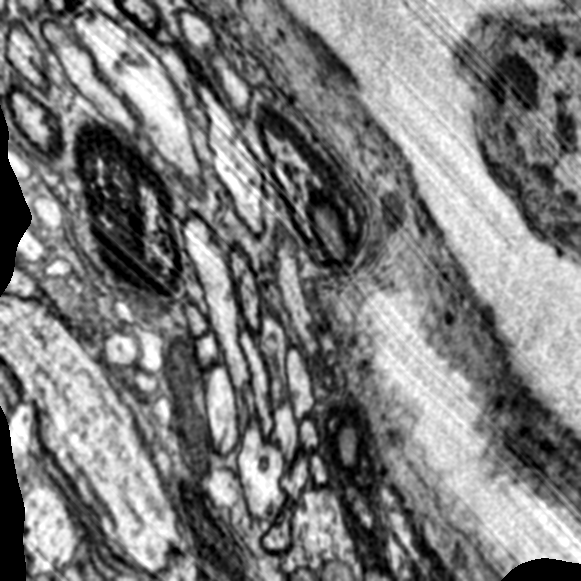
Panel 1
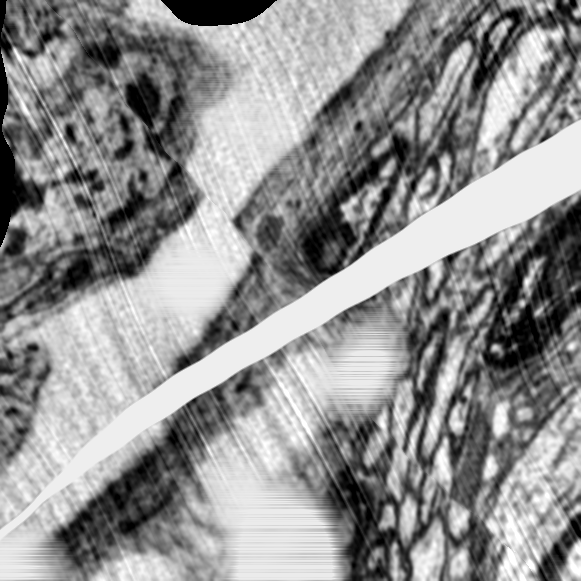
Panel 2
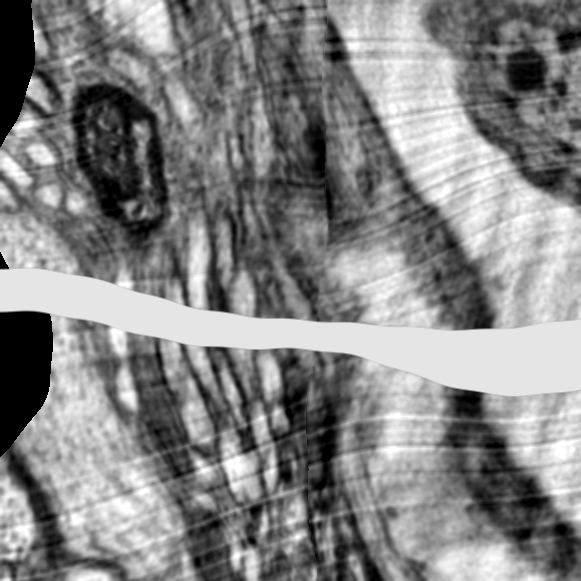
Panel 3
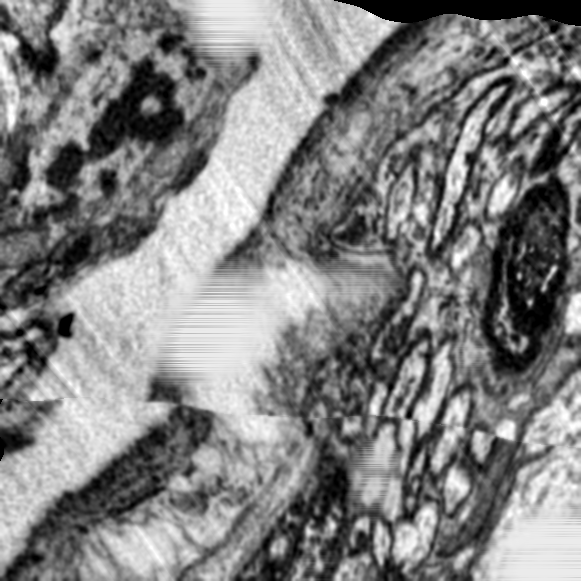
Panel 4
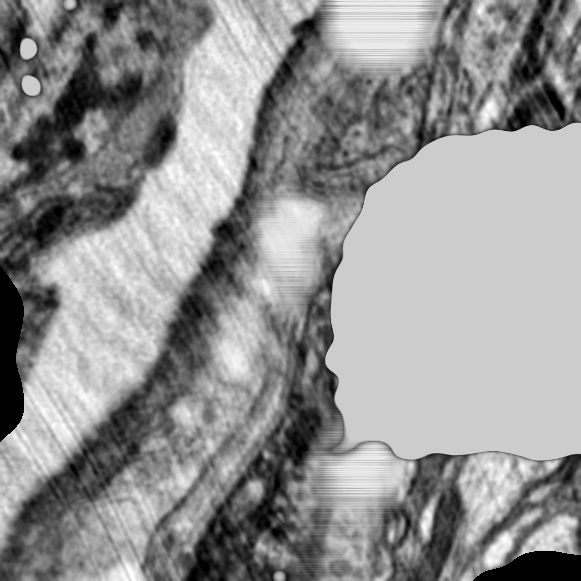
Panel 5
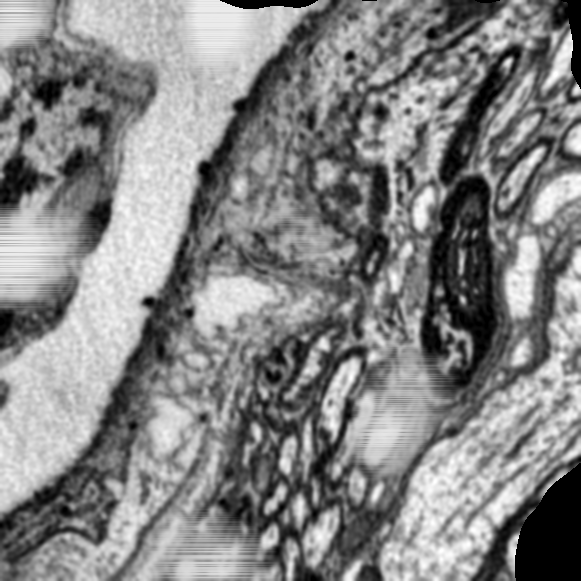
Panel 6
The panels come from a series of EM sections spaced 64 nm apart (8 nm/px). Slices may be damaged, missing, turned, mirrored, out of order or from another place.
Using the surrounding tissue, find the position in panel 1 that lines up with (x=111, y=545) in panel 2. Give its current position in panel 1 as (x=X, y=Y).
(x=560, y=495)

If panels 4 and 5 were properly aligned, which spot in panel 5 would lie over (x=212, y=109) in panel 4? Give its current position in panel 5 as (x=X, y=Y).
(x=166, y=71)

